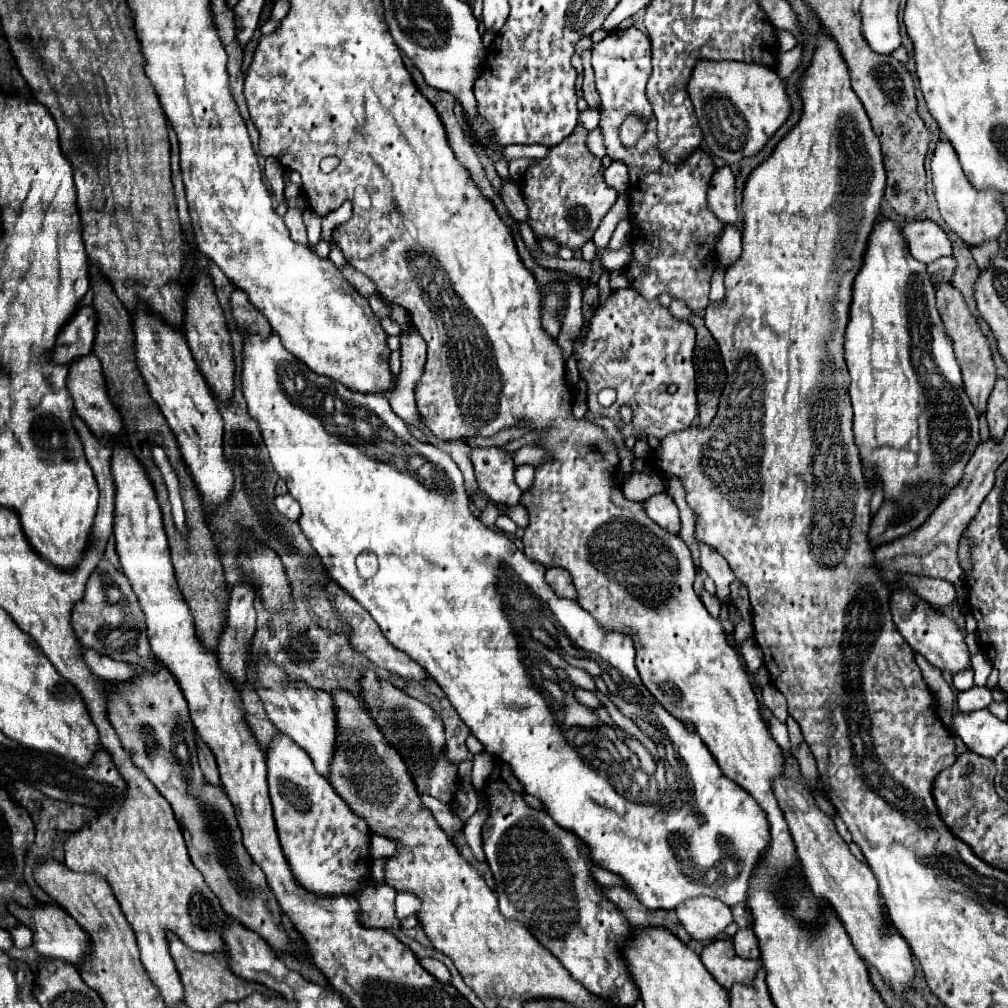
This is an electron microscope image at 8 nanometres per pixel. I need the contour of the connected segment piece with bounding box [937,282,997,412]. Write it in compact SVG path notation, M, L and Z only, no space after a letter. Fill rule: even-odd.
M943 282L941 286L937 286L937 308L941 312L941 318L945 322L949 336L953 338L953 350L955 350L955 356L957 356L961 372L963 372L963 382L965 382L969 400L973 402L973 406L979 412L983 412L987 398L993 390L993 384L997 380L995 364L993 364L993 356L991 356L991 348L989 348L989 338L985 338L985 332L981 330L979 322L973 318L973 314L969 314L963 294L957 288L953 288L951 282Z

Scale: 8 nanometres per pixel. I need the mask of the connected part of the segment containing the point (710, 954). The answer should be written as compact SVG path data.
M715 940L707 944L701 952L701 962L725 990L729 990L729 986L733 986L735 982L753 982L761 968L759 960L737 956L731 940Z

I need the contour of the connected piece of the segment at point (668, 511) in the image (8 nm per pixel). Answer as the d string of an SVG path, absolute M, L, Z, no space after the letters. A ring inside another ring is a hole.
M653 494L643 502L643 508L647 516L655 520L661 528L665 528L671 534L679 534L679 510L669 494Z

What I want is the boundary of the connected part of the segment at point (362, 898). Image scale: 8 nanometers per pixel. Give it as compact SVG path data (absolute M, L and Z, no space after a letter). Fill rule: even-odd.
M369 880L365 884L365 890L361 890L361 894L355 896L363 910L361 924L371 928L381 928L381 930L399 928L401 922L393 910L395 894L397 892L389 884L375 884L373 880Z

